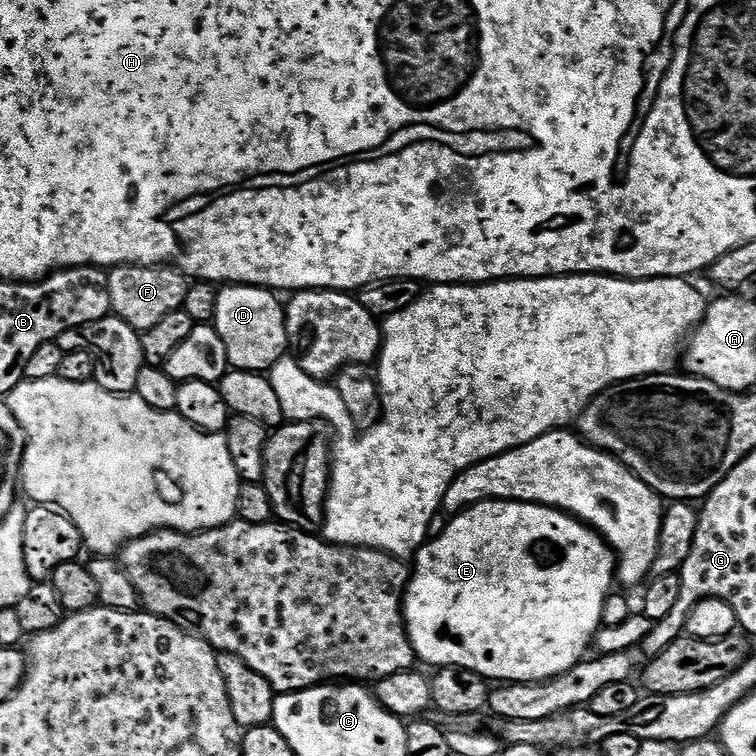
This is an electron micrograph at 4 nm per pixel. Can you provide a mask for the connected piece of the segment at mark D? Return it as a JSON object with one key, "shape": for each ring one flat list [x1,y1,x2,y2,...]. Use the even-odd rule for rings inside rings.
{"shape":[[230,284,217,291,214,327,226,342,228,362,235,371,267,373,289,351,285,305,279,298,275,291,249,284]]}

